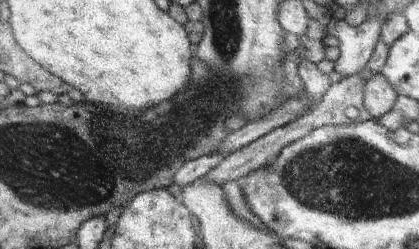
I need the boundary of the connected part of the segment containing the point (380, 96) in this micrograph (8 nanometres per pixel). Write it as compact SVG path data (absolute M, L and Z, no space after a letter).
M380 73L367 76L362 91L362 104L372 118L381 119L393 107L398 96Z

